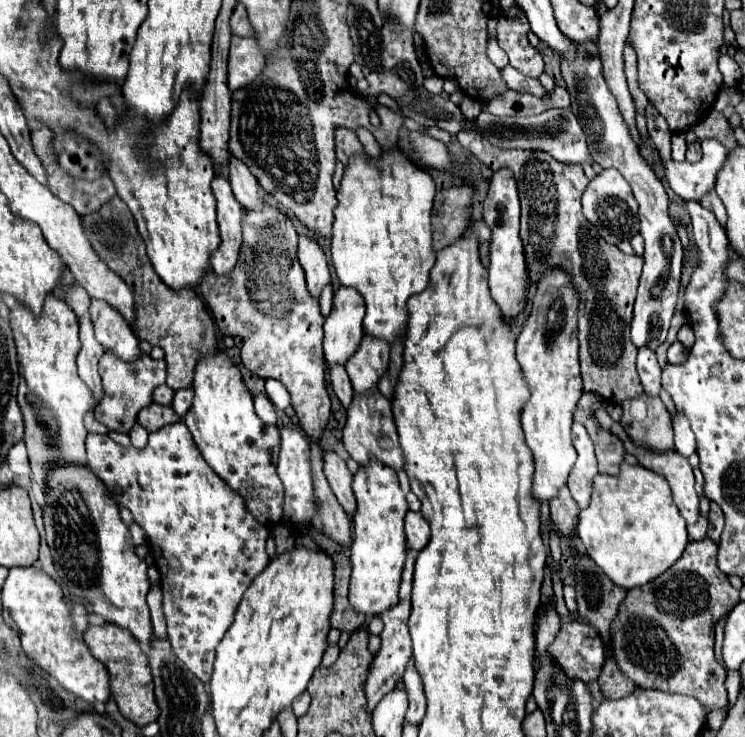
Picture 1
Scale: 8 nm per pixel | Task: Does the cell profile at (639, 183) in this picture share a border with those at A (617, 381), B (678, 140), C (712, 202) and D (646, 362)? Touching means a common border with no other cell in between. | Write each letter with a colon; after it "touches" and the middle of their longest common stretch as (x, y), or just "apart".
A: touches (634, 303)
B: apart
C: apart
D: touches (647, 347)

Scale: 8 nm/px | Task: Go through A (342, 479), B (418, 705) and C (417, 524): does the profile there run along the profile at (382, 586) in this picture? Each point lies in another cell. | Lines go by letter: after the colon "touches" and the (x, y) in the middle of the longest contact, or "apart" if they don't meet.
A: touches (354, 496)
B: apart
C: touches (404, 531)

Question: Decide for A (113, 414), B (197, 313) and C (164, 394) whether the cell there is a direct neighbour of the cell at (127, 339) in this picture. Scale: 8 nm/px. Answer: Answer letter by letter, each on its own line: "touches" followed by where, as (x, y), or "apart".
A: touches (120, 357)
B: touches (133, 332)
C: apart

